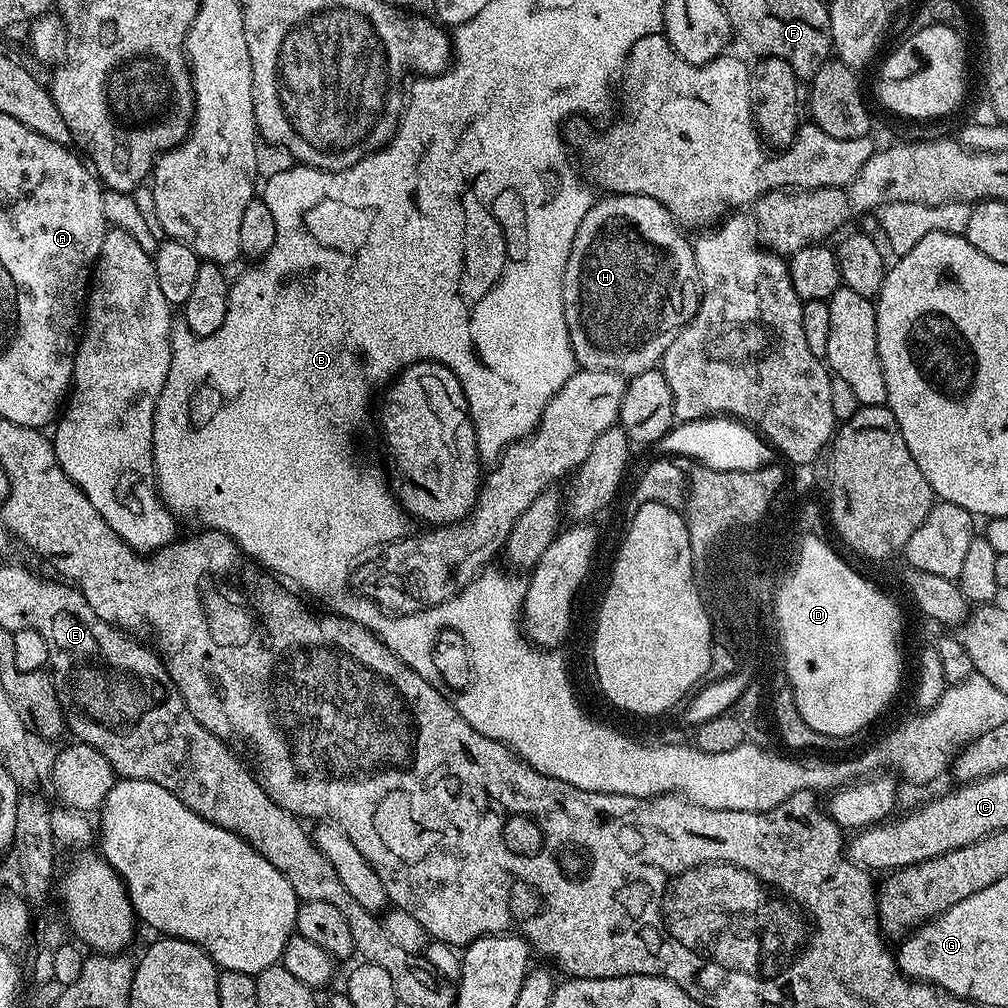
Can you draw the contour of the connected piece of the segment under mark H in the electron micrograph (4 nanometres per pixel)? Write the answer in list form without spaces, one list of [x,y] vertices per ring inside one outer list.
[[[608,194],[603,198],[597,199],[582,218],[574,246],[568,248],[562,290],[568,341],[581,369],[617,372],[631,378],[657,367],[670,342],[695,318],[700,305],[700,275],[693,243],[683,236],[681,225],[662,202],[645,196]]]

